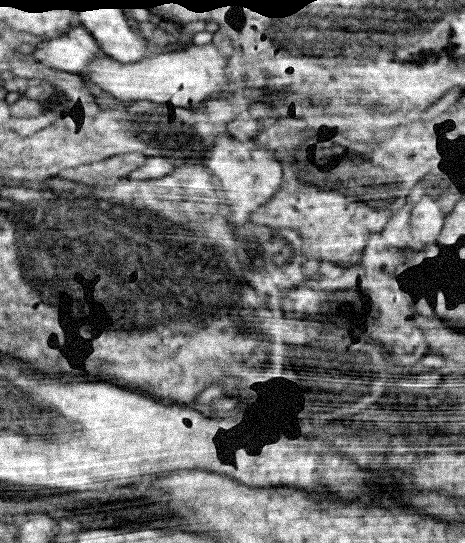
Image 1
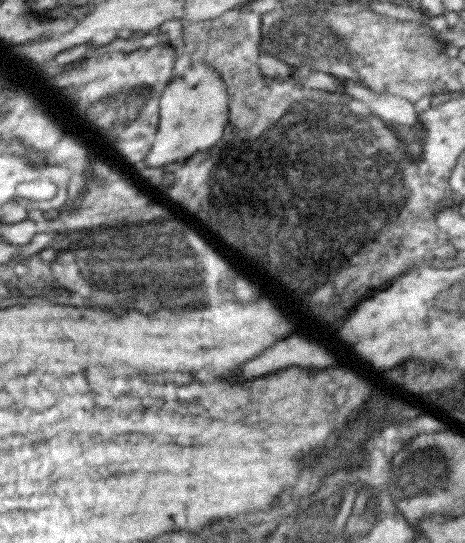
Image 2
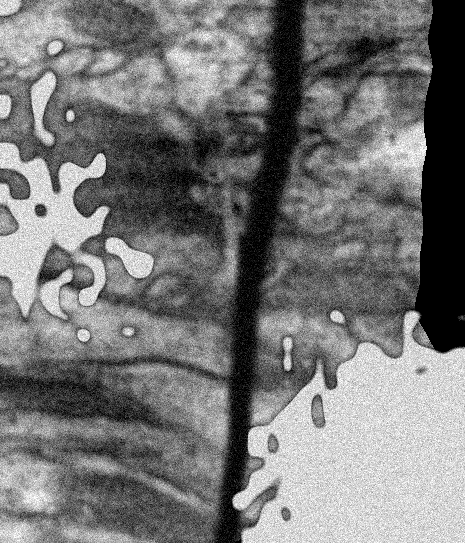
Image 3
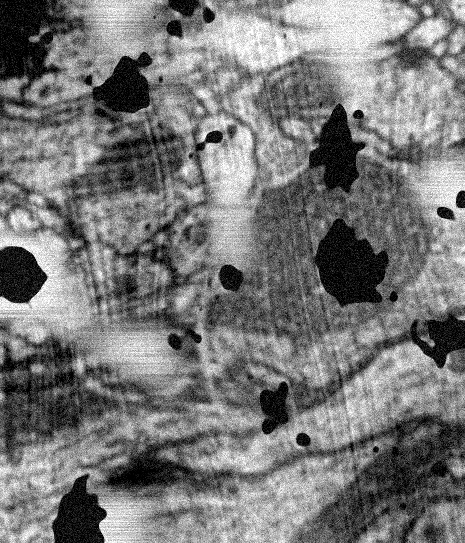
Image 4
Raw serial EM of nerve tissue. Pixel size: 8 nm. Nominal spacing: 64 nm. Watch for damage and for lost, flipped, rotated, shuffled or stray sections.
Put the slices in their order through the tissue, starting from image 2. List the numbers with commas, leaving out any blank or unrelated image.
2, 4, 3, 1

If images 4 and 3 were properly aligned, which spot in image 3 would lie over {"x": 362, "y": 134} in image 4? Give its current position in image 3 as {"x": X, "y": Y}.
{"x": 43, "y": 63}

